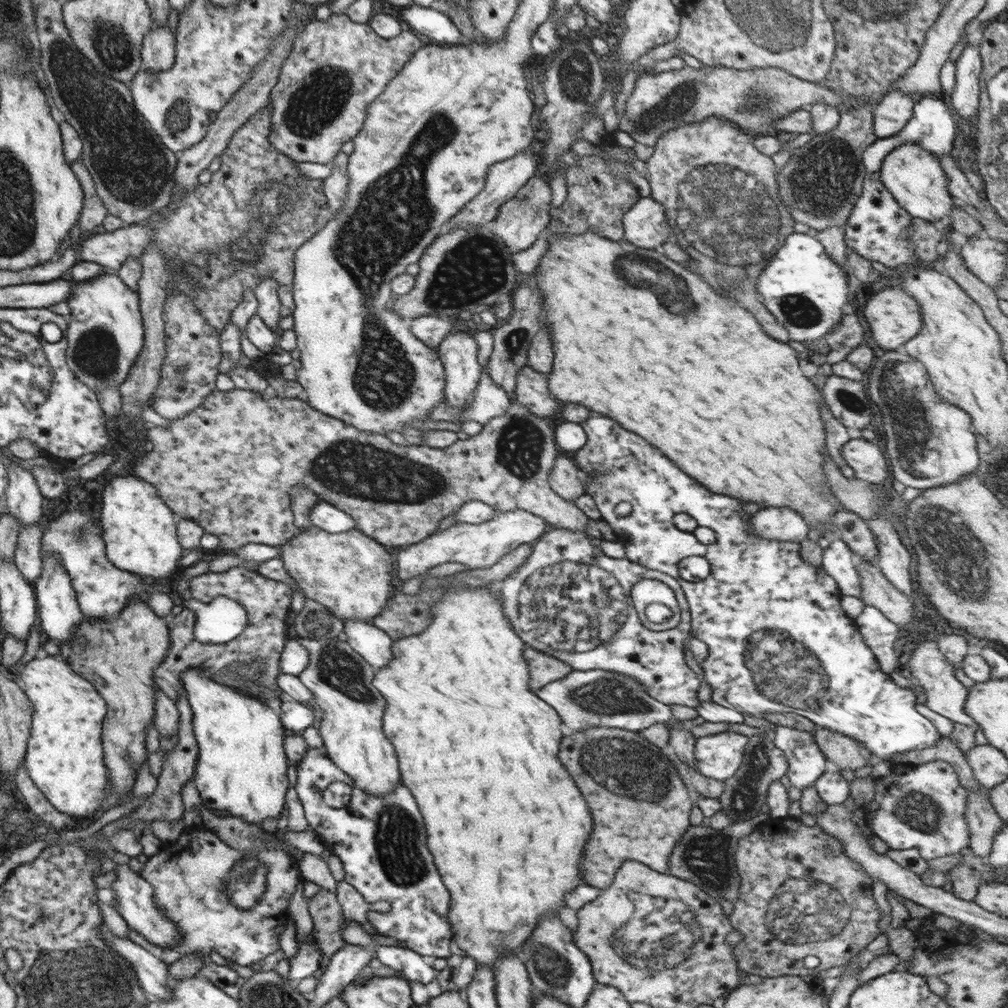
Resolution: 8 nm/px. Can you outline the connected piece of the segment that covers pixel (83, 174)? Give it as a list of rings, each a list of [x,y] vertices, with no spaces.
[[[74,160],[71,166],[76,172],[77,178],[80,180],[85,192],[85,206],[82,210],[80,225],[80,229],[82,229],[81,237],[84,238],[94,234],[94,230],[103,224],[103,220],[108,216],[109,212],[106,210],[101,198],[97,195],[94,179],[90,176],[82,160]]]

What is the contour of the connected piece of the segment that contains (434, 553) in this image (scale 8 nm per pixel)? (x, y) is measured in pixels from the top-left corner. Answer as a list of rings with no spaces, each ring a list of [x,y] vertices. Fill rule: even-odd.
[[[526,510],[494,511],[494,517],[480,524],[454,524],[445,530],[434,532],[424,540],[400,548],[396,554],[398,578],[403,582],[414,576],[424,575],[428,569],[445,564],[460,563],[466,570],[488,569],[495,565],[504,554],[514,550],[520,544],[533,544],[546,532],[546,521]]]

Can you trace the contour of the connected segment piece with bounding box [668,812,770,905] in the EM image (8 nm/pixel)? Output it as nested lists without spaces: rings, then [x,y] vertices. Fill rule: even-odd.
[[[760,812],[759,815],[746,822],[733,826],[729,831],[716,830],[708,823],[688,826],[688,830],[676,842],[676,846],[670,854],[668,873],[676,878],[688,880],[688,882],[696,884],[698,888],[703,888],[720,905],[724,900],[735,904],[740,896],[739,888],[741,886],[740,873],[735,861],[737,842],[740,838],[748,836],[768,818],[770,818],[768,814]]]

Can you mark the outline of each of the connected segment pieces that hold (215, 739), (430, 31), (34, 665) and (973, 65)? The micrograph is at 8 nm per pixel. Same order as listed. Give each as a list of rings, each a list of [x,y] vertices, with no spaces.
[[[202,668],[186,670],[182,685],[187,692],[198,743],[193,780],[202,805],[258,826],[268,818],[278,818],[290,787],[286,776],[289,766],[284,750],[285,728],[279,716],[260,698],[206,678]]]
[[[412,4],[402,12],[402,19],[412,29],[428,36],[433,44],[458,46],[466,43],[466,38],[439,6],[424,8]]]
[[[60,655],[36,656],[22,665],[20,678],[25,686],[23,691],[34,704],[32,732],[30,732],[26,760],[24,760],[24,766],[32,782],[48,798],[48,802],[60,812],[72,816],[92,816],[92,812],[100,811],[98,808],[104,800],[104,788],[106,788],[106,766],[104,766],[102,740],[100,740],[102,722],[108,712],[106,702],[88,682],[89,679],[82,678],[82,674],[74,671]]]
[[[973,45],[966,46],[955,62],[956,85],[950,100],[953,109],[968,123],[979,115],[979,76],[983,65],[980,47]]]

